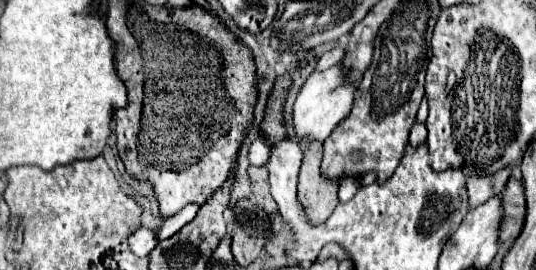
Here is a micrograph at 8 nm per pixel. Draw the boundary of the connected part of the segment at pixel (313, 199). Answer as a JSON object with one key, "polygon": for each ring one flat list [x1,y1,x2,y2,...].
{"polygon":[[311,143,311,151,305,153,301,173,299,173,299,201,307,207,307,215,313,223,323,223,331,217,335,205,339,203,337,179,325,179,321,175,323,143]]}

